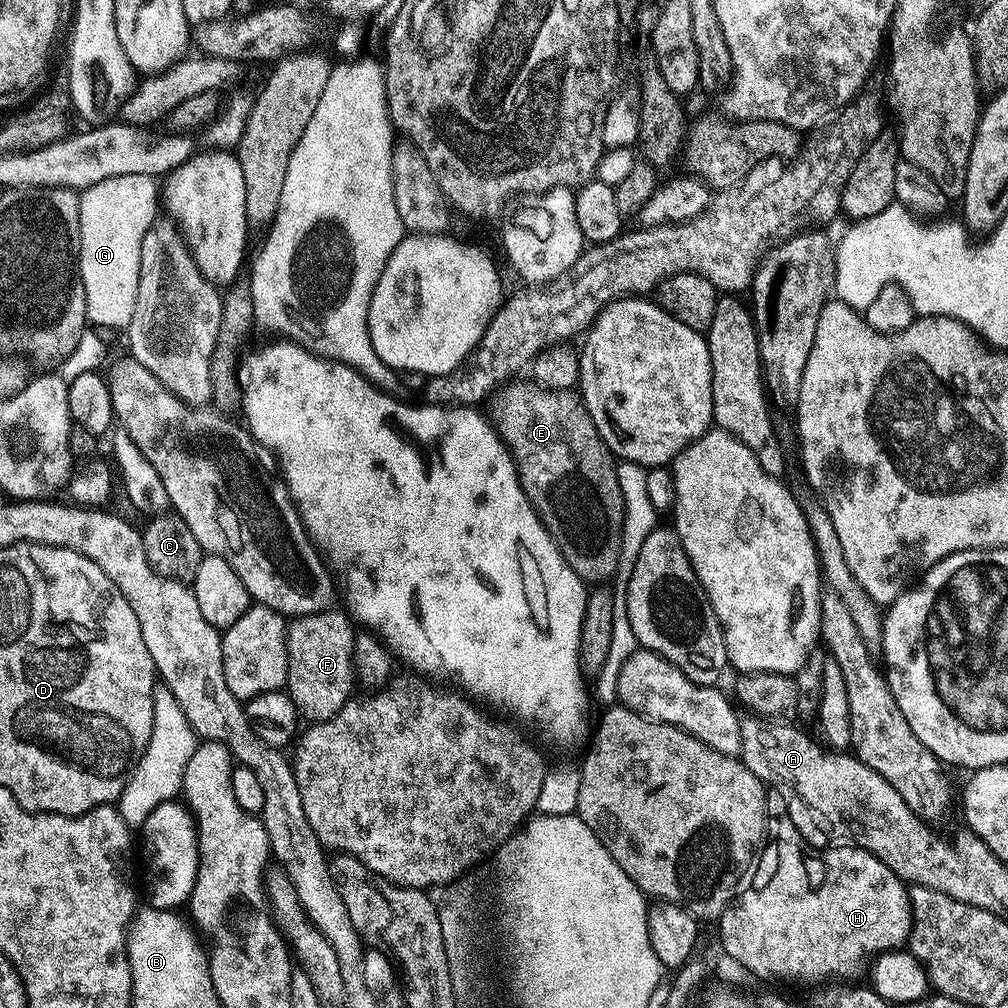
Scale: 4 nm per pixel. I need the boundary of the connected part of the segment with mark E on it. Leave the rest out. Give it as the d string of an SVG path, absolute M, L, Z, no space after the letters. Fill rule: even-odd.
M516 380L505 383L491 397L492 400L492 420L490 416L491 427L496 429L500 440L508 448L508 453L516 464L516 473L520 476L520 485L526 494L529 505L538 514L538 518L544 523L544 529L550 534L550 538L558 546L562 558L580 575L580 579L585 582L602 582L606 576L615 577L616 563L620 561L620 535L624 529L624 499L622 498L622 486L618 486L618 474L616 466L617 457L613 456L602 434L598 434L598 426L594 426L594 418L590 418L588 408L584 405L583 399L575 391L566 388L546 388L543 384L528 380Z

